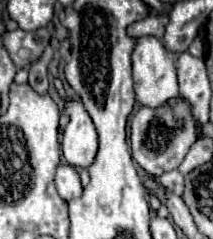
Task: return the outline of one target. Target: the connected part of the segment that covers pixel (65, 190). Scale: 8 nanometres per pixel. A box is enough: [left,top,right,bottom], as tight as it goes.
[55,163,83,201]

